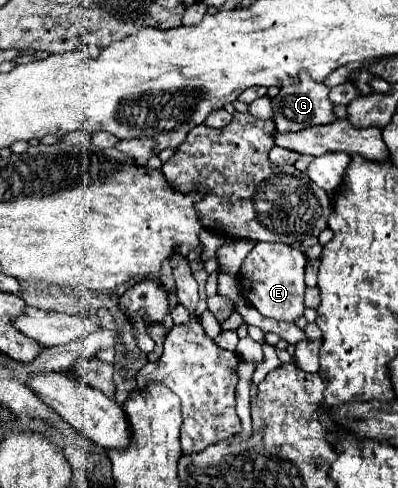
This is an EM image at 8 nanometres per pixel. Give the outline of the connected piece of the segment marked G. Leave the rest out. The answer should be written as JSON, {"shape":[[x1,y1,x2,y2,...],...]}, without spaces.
{"shape":[[303,78,299,84,281,88,273,98,273,120,277,124,277,132,299,132,315,124,333,122,333,104,327,94,329,88,311,78]]}

